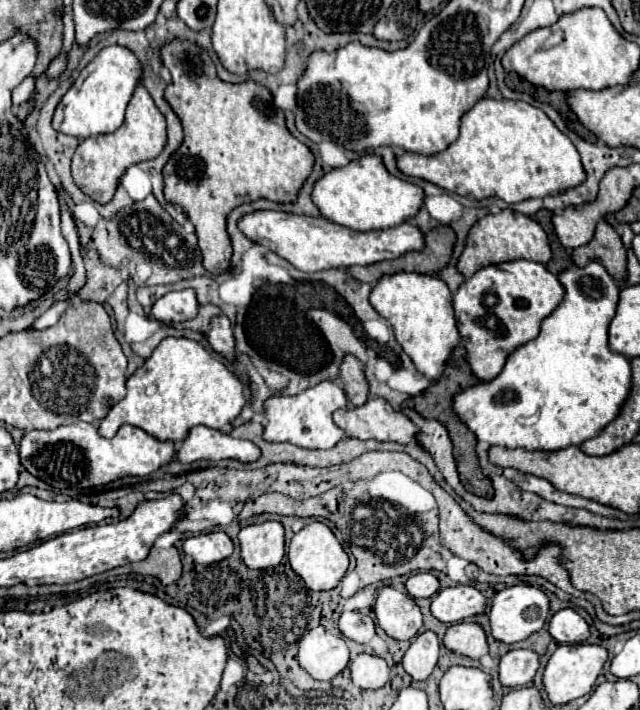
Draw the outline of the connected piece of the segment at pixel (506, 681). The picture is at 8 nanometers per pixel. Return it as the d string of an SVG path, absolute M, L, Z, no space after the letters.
M512 649L500 657L498 679L502 687L510 687L510 689L522 687L534 677L538 665L540 665L540 659L534 651Z

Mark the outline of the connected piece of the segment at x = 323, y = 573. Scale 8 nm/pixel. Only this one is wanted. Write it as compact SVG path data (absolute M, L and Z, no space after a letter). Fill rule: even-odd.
M320 521L308 523L304 529L300 529L292 537L290 547L288 547L288 561L290 561L290 567L294 569L294 573L312 591L334 589L340 583L340 579L344 577L346 569L348 569L348 555L346 555L346 551L338 543L336 535Z

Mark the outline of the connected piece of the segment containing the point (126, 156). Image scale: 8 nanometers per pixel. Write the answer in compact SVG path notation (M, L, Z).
M138 85L138 91L134 93L134 99L126 109L126 119L122 127L108 135L88 137L84 139L84 143L78 145L72 159L72 177L88 197L92 197L100 205L106 205L112 201L120 177L126 173L126 169L130 165L158 157L164 147L166 147L166 119L154 105L146 87Z

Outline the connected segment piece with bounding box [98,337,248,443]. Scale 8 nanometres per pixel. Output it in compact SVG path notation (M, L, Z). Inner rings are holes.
M168 337L164 339L154 353L144 361L142 367L136 369L136 373L128 379L128 393L126 397L116 403L108 415L100 421L100 435L102 437L114 437L116 431L120 429L120 425L128 423L134 427L140 427L142 431L146 431L148 435L156 437L158 441L184 441L186 435L190 433L192 427L196 425L206 425L212 429L222 429L224 425L230 425L246 407L246 397L244 397L244 383L218 359L214 359L200 343L190 341L190 339L176 339L176 337Z

